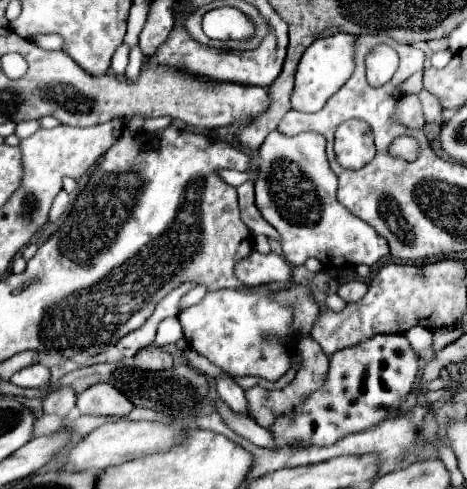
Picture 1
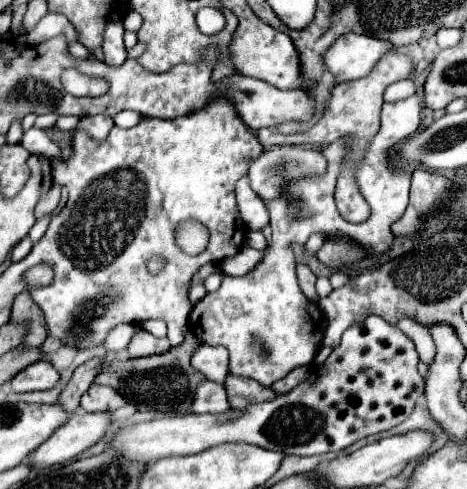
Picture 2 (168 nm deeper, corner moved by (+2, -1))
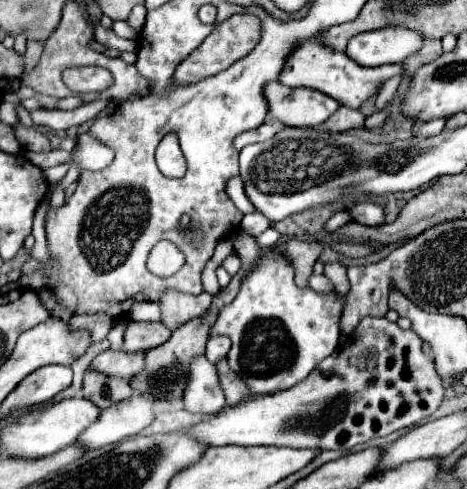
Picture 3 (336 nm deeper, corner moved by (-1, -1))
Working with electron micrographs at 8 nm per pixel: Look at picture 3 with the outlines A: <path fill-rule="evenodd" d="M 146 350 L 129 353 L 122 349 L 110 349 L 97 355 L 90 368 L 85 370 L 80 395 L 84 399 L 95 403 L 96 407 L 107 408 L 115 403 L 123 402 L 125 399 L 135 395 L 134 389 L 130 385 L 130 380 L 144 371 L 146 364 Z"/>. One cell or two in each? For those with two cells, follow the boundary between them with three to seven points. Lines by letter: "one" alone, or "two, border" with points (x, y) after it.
A: two, border (89, 368), (100, 373), (123, 377), (129, 380)

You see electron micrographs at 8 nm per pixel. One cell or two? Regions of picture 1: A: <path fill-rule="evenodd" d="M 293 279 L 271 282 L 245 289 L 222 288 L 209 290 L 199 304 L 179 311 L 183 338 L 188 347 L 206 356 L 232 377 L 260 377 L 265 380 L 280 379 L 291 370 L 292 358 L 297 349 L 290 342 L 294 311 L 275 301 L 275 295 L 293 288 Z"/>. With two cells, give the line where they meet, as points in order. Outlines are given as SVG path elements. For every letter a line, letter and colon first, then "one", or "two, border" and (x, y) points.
A: one

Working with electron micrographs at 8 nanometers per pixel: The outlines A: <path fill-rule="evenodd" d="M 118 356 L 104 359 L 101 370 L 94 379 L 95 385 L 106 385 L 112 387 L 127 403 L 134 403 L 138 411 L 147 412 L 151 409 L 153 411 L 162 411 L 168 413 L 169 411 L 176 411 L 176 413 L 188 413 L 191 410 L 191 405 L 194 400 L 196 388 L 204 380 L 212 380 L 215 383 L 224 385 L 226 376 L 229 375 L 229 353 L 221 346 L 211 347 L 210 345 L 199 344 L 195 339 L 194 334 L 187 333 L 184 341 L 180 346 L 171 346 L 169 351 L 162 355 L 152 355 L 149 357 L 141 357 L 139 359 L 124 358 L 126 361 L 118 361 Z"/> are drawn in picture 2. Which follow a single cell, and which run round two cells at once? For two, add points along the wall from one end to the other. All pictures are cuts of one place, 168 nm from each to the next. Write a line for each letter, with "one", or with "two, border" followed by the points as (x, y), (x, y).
A: two, border (198, 343), (190, 354), (190, 363), (205, 379)

